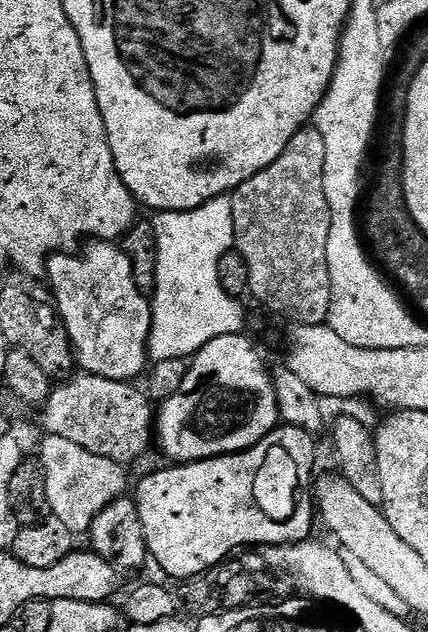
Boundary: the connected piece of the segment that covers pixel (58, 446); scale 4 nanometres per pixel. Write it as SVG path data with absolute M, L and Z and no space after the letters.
M48 435L45 440L38 452L38 458L41 465L45 467L46 494L52 510L51 518L62 521L62 525L66 525L66 529L70 529L74 533L91 532L92 523L98 515L116 499L125 498L127 491L124 490L128 487L128 475L124 472L127 471L125 464L115 463L106 457L98 457L98 453L90 453L86 449L74 445L74 441L66 441L66 437Z

